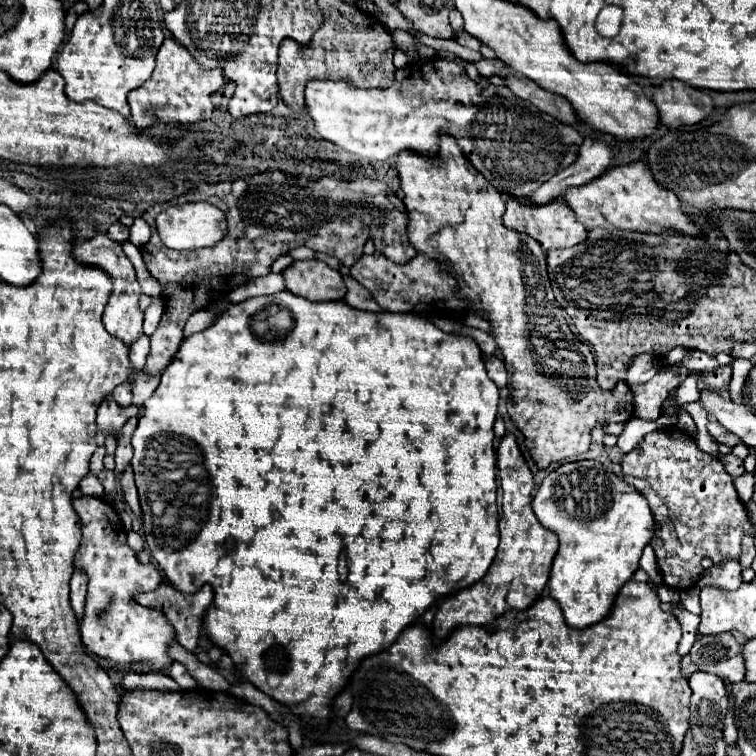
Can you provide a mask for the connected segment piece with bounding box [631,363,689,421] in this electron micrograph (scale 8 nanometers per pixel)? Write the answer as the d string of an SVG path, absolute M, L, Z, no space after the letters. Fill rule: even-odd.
M677 363L671 367L663 367L657 371L657 375L647 383L633 385L633 405L635 415L647 421L655 421L661 415L661 405L667 399L669 391L681 385L687 379L689 371Z

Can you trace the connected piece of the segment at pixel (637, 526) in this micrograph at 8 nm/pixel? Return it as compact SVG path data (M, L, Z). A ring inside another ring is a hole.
M585 459L563 463L543 479L533 497L533 513L537 515L543 527L555 531L559 537L559 551L553 559L547 585L549 595L561 605L565 621L571 627L581 629L607 617L617 591L637 571L641 553L655 533L655 519L643 495L635 487L625 483L621 477L617 477L603 463Z

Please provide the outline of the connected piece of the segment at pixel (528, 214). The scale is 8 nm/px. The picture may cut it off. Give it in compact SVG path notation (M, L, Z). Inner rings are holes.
M511 197L507 201L507 211L503 215L503 223L509 229L521 231L531 235L533 239L537 239L545 251L549 249L565 249L565 247L573 247L581 241L585 241L587 229L583 223L575 221L575 215L571 211L571 207L567 203L549 203L549 207L525 207L525 203L521 203L521 199Z

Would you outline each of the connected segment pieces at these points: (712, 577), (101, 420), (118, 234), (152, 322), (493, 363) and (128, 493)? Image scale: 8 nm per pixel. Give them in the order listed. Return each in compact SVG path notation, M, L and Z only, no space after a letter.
M725 559L711 569L703 571L701 579L697 581L697 587L719 587L723 591L733 591L741 585L741 567L739 561Z
M107 399L101 403L99 411L97 411L97 429L103 431L103 435L111 435L111 437L119 437L123 425L132 417L137 417L140 408L134 404L129 407L121 407L117 405L113 399Z
M115 221L113 225L109 225L109 229L107 229L107 235L111 237L111 239L115 239L115 241L125 241L127 237L129 237L129 227L125 227L123 223L119 223L119 221Z
M157 297L157 299L153 299L151 307L147 311L144 311L143 333L153 335L153 331L157 329L157 323L161 319L161 315L163 315L163 301Z
M487 355L485 365L487 365L487 373L495 381L495 385L505 387L507 385L507 367L505 367L503 359L499 355Z
M131 467L119 479L119 485L121 485L121 491L123 491L123 499L127 501L127 505L131 507L131 511L141 519L141 505L139 505L139 495L137 495L137 487L135 487L135 481L133 481Z

